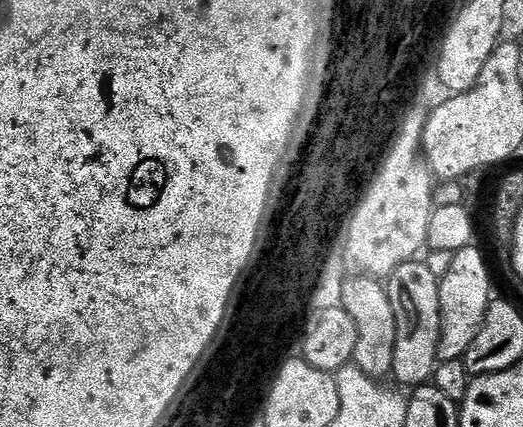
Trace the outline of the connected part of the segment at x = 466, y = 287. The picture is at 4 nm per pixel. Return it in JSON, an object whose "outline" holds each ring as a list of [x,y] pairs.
{"outline":[[[476,245],[463,248],[456,252],[450,261],[450,271],[440,280],[440,312],[442,313],[442,329],[438,345],[439,361],[454,361],[463,359],[464,355],[474,345],[474,337],[484,324],[484,318],[491,305],[492,275],[488,272],[488,263]]]}

